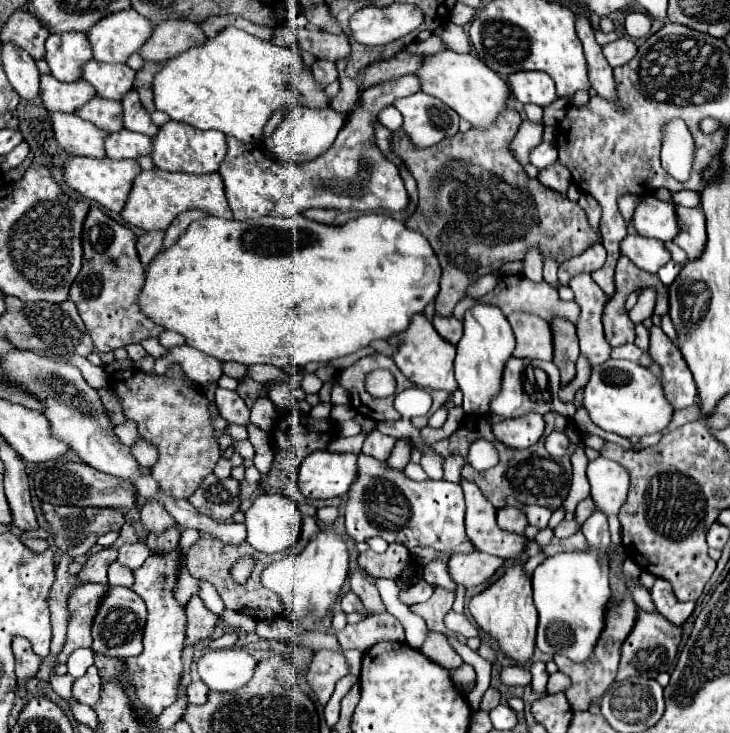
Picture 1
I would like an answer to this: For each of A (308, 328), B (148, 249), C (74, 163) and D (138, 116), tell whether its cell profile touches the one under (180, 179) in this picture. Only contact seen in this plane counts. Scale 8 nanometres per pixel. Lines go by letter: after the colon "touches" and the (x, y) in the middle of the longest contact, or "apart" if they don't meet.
A: touches (221, 217)
B: touches (155, 229)
C: touches (130, 190)
D: apart

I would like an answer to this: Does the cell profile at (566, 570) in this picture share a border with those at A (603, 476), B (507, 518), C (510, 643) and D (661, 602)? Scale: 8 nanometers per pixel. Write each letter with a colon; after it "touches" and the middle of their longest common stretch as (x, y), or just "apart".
A: touches (607, 522)
B: apart
C: touches (536, 611)
D: apart

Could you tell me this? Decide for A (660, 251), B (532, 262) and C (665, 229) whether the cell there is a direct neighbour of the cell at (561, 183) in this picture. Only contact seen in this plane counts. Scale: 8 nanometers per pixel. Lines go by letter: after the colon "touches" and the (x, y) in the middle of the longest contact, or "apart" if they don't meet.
A: apart
B: apart
C: apart

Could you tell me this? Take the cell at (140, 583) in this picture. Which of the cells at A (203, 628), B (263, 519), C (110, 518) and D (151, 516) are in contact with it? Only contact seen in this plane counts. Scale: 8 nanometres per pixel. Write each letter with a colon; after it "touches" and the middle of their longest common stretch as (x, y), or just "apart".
A: touches (186, 625)
B: apart
C: apart
D: apart

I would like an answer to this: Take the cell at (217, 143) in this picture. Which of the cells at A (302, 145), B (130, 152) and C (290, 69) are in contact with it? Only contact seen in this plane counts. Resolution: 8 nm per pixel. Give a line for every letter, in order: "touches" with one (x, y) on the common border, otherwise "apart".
A: apart
B: touches (151, 147)
C: touches (198, 128)

